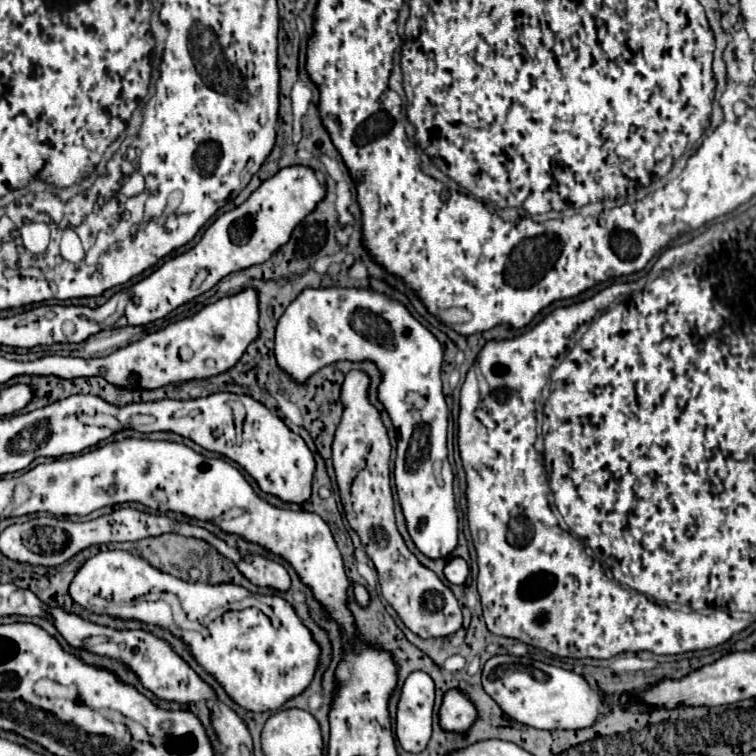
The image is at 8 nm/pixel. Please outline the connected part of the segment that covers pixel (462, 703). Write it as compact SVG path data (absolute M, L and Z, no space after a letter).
M449 688L443 694L438 715L441 730L455 732L459 736L465 736L465 732L469 732L479 718L473 700L465 692L459 692L459 688Z

